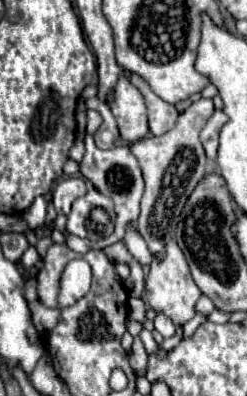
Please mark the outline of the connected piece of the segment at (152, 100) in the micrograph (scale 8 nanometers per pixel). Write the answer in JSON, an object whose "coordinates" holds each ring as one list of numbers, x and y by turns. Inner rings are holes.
{"coordinates":[[131,74,129,76,129,82,133,86,139,88,139,92,143,94,145,98,145,104,147,104,147,114,149,114,149,130,153,136,161,136,165,132,169,132,175,122,177,122,177,108,173,104,167,104,165,100,161,100,155,92,151,92,151,88,147,86,147,82,137,76,137,74]]}

